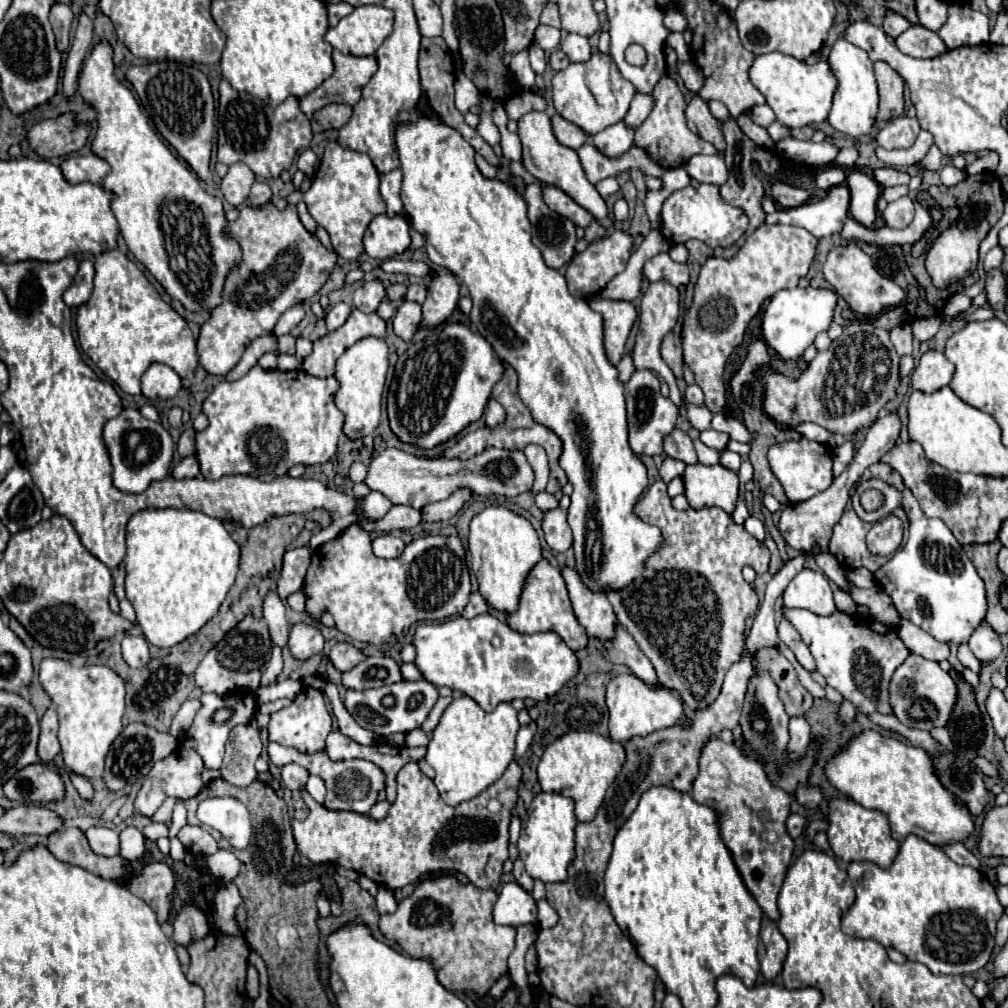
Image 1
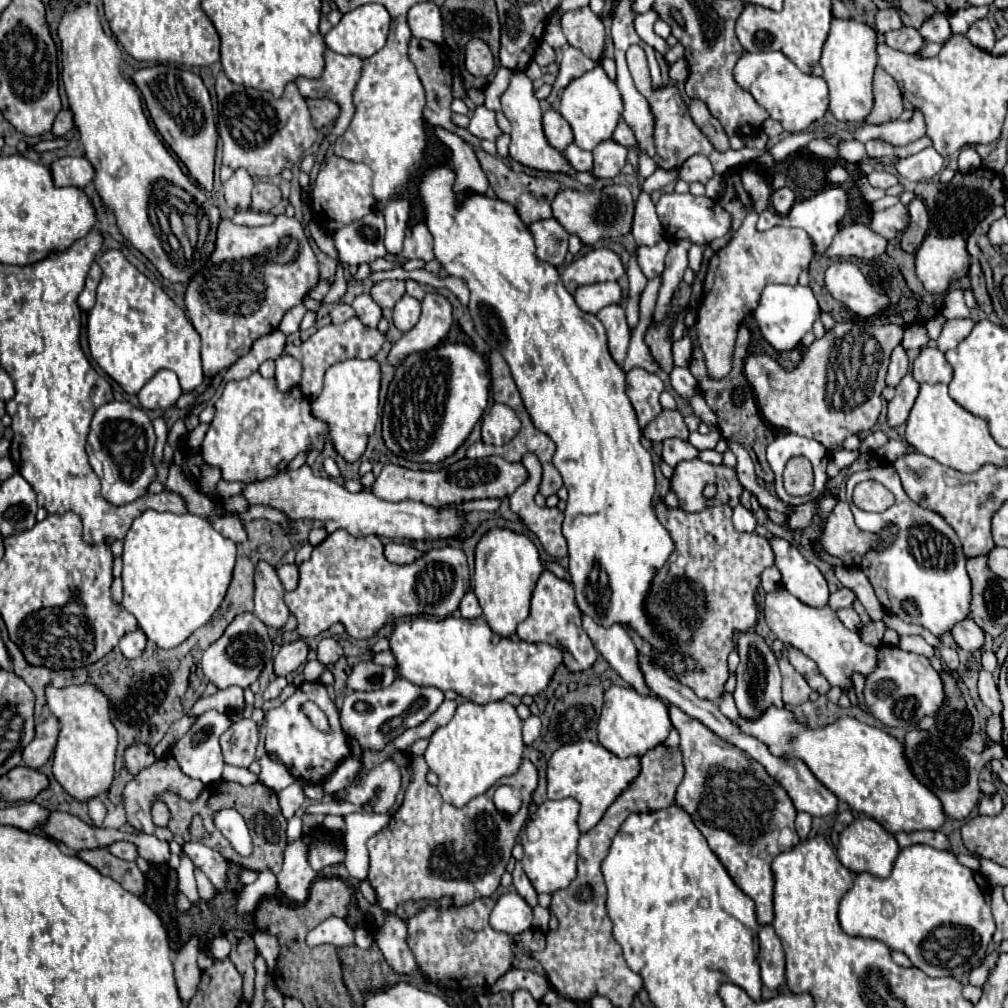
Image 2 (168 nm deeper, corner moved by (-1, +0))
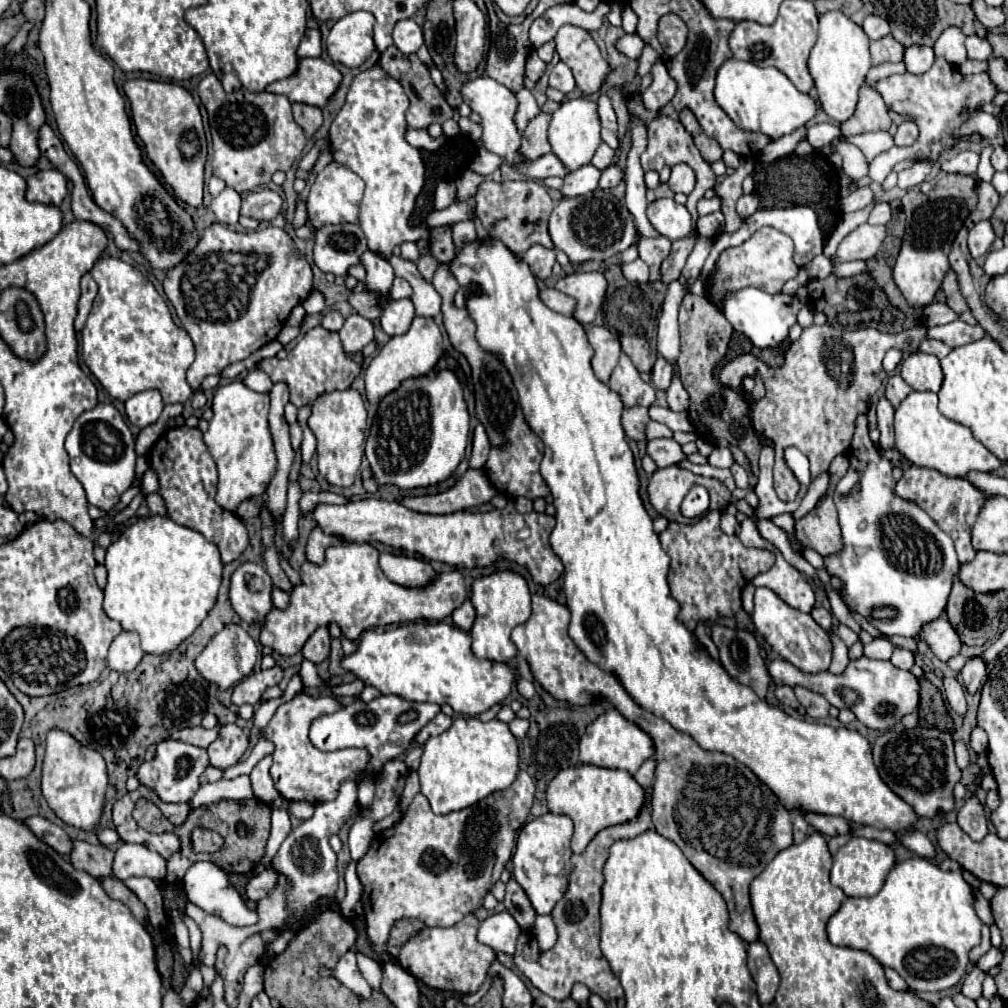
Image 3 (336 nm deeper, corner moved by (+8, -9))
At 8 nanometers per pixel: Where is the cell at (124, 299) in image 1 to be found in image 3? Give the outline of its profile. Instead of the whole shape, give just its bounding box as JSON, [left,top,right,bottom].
[81,258,195,404]

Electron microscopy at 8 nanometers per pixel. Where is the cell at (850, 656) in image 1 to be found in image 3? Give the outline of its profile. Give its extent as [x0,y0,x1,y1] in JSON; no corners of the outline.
[751,588,831,674]

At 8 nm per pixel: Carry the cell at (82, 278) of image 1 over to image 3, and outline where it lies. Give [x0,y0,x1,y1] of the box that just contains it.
[75,274,97,330]

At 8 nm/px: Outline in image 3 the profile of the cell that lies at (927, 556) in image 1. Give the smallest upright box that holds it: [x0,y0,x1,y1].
[823,414,959,636]

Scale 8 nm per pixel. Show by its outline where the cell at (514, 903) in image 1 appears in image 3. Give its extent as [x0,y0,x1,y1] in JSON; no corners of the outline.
[477,912,521,954]

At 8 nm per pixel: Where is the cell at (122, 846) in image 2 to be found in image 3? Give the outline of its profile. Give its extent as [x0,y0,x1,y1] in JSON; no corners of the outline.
[113,844,165,880]

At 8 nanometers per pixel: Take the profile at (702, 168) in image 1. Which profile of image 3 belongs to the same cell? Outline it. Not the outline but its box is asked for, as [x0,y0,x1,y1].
[667,164,695,194]

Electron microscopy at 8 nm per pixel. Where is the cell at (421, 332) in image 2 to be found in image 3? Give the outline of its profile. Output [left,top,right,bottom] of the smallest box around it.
[365,318,441,404]

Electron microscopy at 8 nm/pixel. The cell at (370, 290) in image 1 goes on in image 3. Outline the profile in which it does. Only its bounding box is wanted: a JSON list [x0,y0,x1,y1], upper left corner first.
[339,314,373,354]

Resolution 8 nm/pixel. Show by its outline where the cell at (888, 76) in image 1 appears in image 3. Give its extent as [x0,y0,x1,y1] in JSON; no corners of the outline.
[841,86,891,136]

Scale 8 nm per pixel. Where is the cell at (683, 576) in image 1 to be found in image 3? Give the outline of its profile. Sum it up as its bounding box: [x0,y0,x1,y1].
[659,510,775,632]

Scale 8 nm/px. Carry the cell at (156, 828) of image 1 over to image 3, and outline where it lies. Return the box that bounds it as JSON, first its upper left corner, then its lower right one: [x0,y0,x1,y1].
[71,842,113,880]

